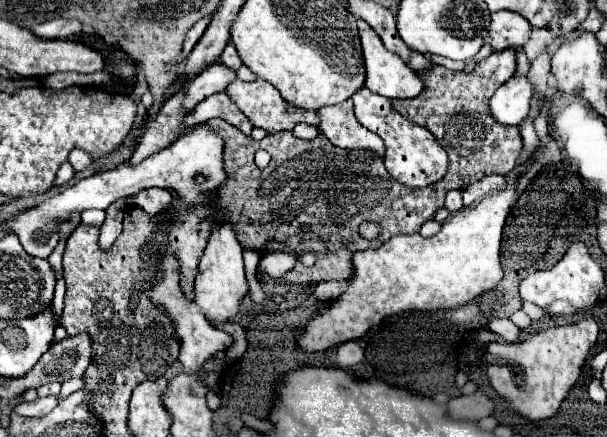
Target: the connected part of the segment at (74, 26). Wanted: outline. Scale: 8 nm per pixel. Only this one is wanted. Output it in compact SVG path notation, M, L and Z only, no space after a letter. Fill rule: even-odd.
M53 19L31 29L31 33L41 39L65 39L79 31L81 31L81 23L77 19Z

